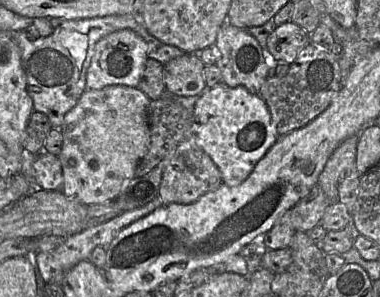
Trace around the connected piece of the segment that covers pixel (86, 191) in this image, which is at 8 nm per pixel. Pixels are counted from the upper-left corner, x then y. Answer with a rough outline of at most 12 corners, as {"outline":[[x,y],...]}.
{"outline":[[136,87],[85,90],[62,126],[61,191],[115,200],[150,145]]}

